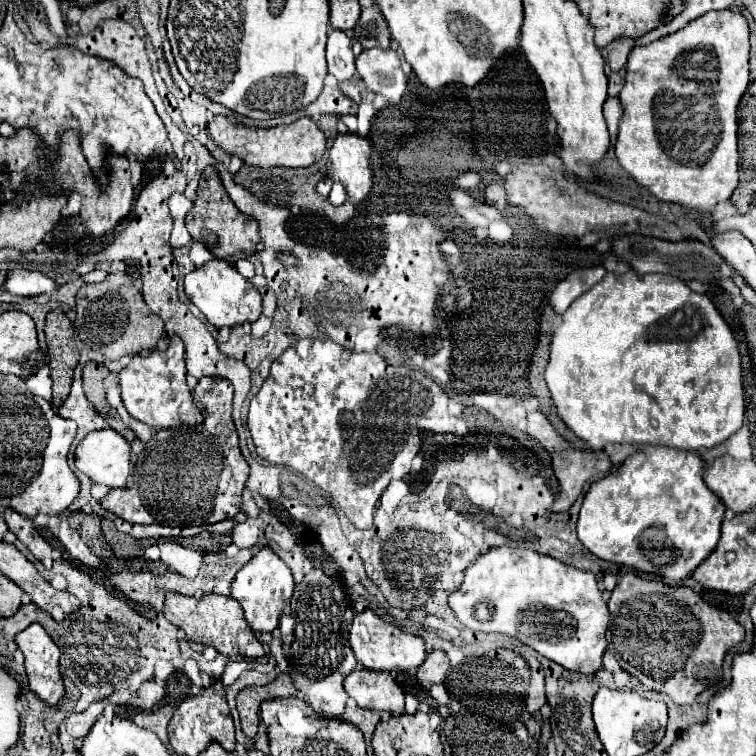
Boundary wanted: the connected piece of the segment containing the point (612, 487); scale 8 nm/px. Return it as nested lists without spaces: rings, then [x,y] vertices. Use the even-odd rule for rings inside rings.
[[[637,446],[623,466],[585,494],[577,536],[597,558],[657,574],[681,584],[715,550],[725,506],[703,482],[703,462],[695,452]]]

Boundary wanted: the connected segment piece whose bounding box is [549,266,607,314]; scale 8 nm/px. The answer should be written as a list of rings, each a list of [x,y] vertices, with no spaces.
[[[595,266],[595,268],[587,268],[587,270],[579,270],[569,274],[563,282],[557,284],[557,288],[551,292],[549,304],[553,306],[555,314],[563,314],[573,300],[577,300],[581,294],[585,294],[589,288],[593,288],[595,284],[599,284],[603,280],[603,276],[607,274],[607,270],[603,266]]]

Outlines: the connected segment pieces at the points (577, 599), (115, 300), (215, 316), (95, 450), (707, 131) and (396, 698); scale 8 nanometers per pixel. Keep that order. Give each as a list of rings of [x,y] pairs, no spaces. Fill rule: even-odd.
[[[489,548],[473,566],[465,570],[463,584],[449,596],[449,606],[463,626],[479,632],[495,632],[517,638],[537,650],[541,656],[573,672],[595,674],[607,648],[605,630],[609,626],[609,610],[603,602],[601,590],[597,588],[595,574],[577,570],[529,548]]]
[[[113,272],[99,284],[83,284],[77,294],[75,328],[85,346],[101,352],[109,360],[119,360],[141,350],[155,350],[163,336],[163,322],[149,310],[141,292],[127,272]]]
[[[213,258],[185,276],[185,294],[215,328],[241,326],[243,322],[255,322],[261,316],[261,294],[235,270],[235,266],[225,260]]]
[[[113,428],[89,432],[75,448],[75,466],[93,482],[125,488],[131,470],[131,446]]]
[[[709,10],[685,28],[649,46],[633,48],[627,62],[627,82],[619,94],[625,106],[625,114],[619,122],[621,132],[615,144],[619,164],[657,200],[711,212],[717,202],[731,198],[737,188],[737,108],[747,86],[749,28],[747,20],[731,10]]]
[[[365,668],[355,670],[345,678],[345,690],[359,708],[385,710],[391,714],[405,712],[405,694],[389,672],[369,672]]]

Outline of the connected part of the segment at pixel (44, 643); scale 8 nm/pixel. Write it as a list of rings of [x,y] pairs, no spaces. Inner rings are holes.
[[[31,624],[15,636],[17,646],[25,656],[25,670],[29,678],[29,688],[45,704],[57,706],[65,694],[65,686],[59,674],[59,648],[41,628],[41,624]]]

